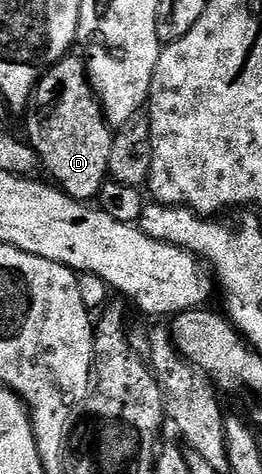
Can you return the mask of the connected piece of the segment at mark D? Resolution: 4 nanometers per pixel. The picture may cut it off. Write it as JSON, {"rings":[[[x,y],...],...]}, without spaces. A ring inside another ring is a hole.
{"rings":[[[69,53],[36,82],[36,88],[32,90],[32,99],[28,102],[24,117],[24,123],[28,126],[27,142],[31,143],[36,150],[42,167],[52,174],[51,182],[72,199],[95,200],[99,196],[102,185],[109,182],[110,179],[108,154],[112,148],[114,131],[104,119],[104,111],[88,80],[88,68],[85,60],[79,54]]]}

